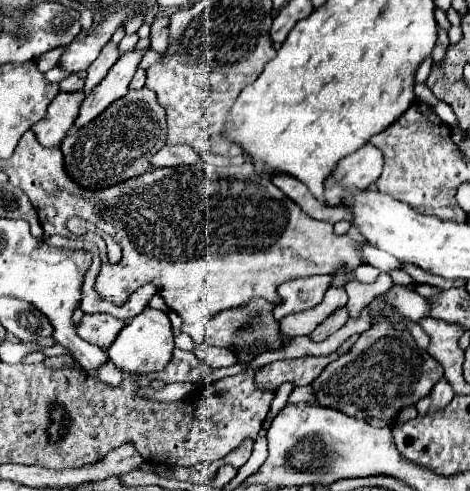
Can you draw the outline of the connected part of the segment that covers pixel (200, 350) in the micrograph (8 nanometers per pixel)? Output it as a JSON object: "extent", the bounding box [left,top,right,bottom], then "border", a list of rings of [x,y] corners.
{"extent":[193,345,237,367],"border":[[[197,345],[193,353],[209,367],[231,367],[237,363],[237,357],[231,349],[221,349],[213,345]]]}

